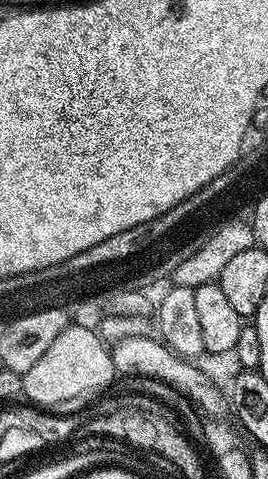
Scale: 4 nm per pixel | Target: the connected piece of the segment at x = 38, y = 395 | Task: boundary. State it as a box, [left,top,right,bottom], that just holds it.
[22,325,116,409]

